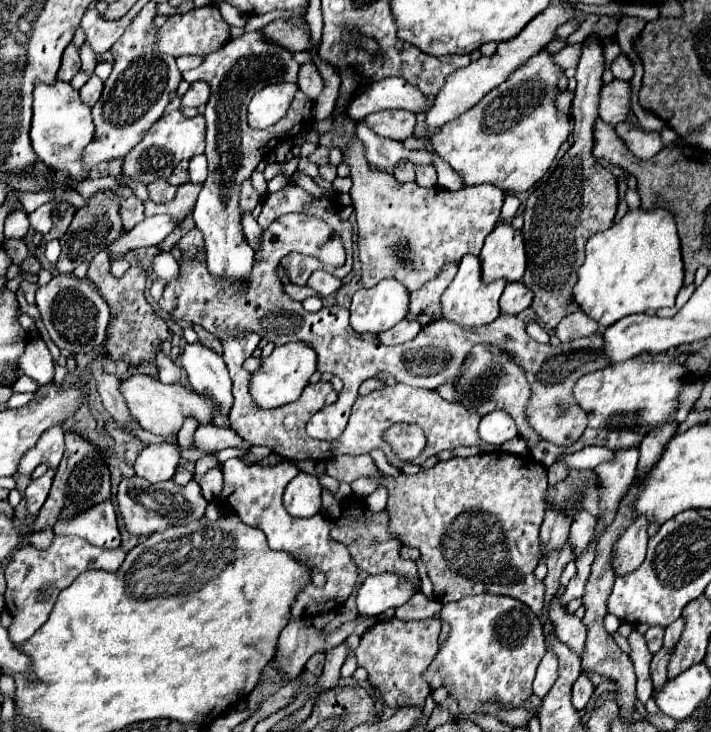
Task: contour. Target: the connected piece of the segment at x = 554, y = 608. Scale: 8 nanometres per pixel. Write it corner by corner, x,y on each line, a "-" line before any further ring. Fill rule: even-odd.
554,595
554,601
550,601
548,617
554,625
558,639
568,647
572,647
578,655
582,655
584,641
586,641
586,625
582,625
580,617
566,613
566,607
560,603
560,595

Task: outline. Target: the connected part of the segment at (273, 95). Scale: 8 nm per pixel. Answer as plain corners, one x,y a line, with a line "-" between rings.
288,81
264,85
262,91
254,93
248,105
248,125
252,129
266,129
280,121
286,115
296,91
298,83

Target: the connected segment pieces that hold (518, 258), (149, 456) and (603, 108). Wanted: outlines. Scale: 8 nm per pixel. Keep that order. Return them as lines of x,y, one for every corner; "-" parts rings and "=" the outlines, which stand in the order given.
500,223
490,237
486,237
482,253
480,253
480,263
482,263
482,277
490,283
496,279
506,279
506,281
520,281
524,271
526,271
526,247
524,247
524,237
522,229
514,229
510,223
=
152,443
142,449
136,459
136,475
148,479
150,483
168,481
174,477
180,465
178,443
=
614,79
612,83
604,85
600,91
600,119
610,125
618,125
628,119
632,113
632,85
628,81

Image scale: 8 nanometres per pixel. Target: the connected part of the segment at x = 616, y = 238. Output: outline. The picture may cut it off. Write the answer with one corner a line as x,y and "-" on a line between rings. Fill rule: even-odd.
666,207
630,209
620,223
596,233
586,243
586,261
578,269
574,299
602,327
648,309
674,307
684,267
674,215

